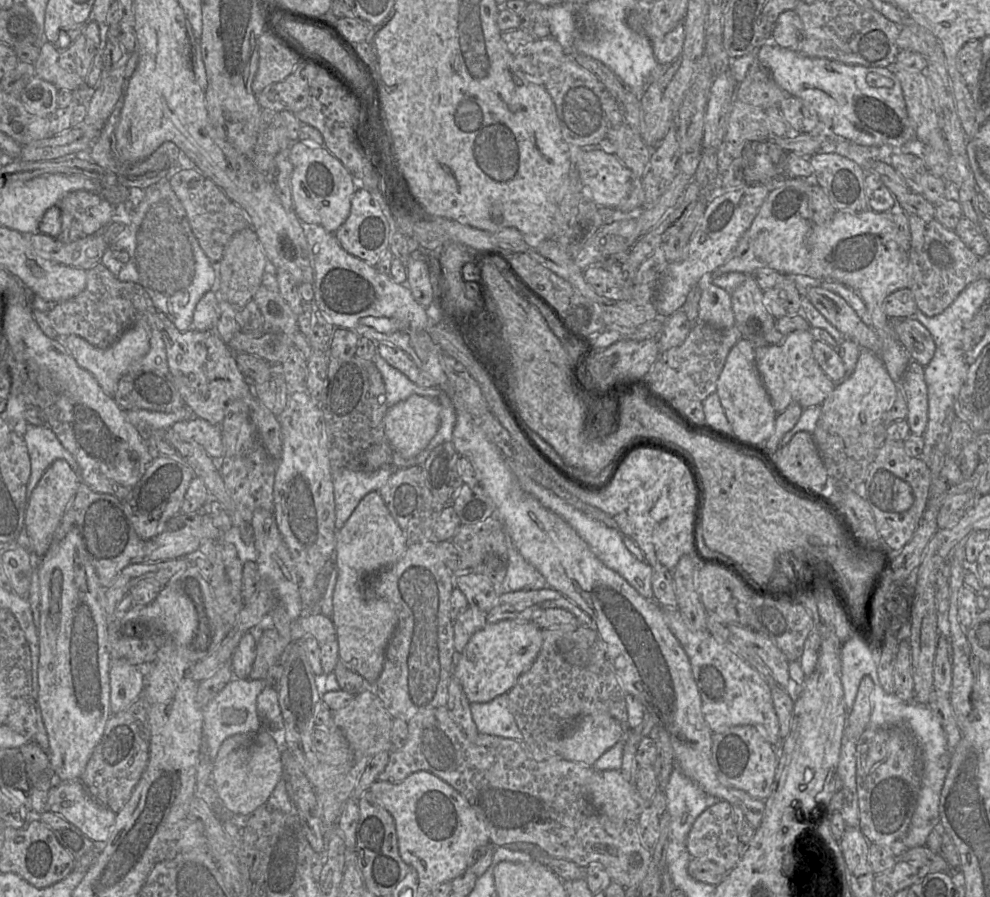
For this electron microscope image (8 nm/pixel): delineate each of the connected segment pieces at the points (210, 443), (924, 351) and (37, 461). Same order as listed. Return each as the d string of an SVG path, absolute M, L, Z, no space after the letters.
M194 416L191 419L174 423L171 430L182 440L193 441L201 445L213 460L221 459L224 454L220 425L211 424Z
M914 317L892 321L894 331L911 360L926 367L936 350L934 339L929 330Z
M28 423L23 439L31 462L31 474L26 489L27 501L46 469L57 459L67 461L79 476L76 459L48 425L37 426Z

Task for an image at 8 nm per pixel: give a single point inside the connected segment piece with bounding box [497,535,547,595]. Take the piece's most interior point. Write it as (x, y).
(521, 575)

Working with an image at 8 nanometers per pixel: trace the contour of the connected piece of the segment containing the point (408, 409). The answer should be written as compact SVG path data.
M411 395L389 407L383 418L384 434L392 450L404 459L417 456L438 431L440 407L437 402L420 395Z

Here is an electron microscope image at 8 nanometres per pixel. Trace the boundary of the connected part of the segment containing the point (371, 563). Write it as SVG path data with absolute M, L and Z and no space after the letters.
M377 492L368 493L344 526L337 531L334 565L338 579L333 593L332 621L336 629L339 660L361 675L367 686L375 684L382 672L386 648L398 618L387 601L367 599L363 582L371 575L394 566L405 554L408 542Z

